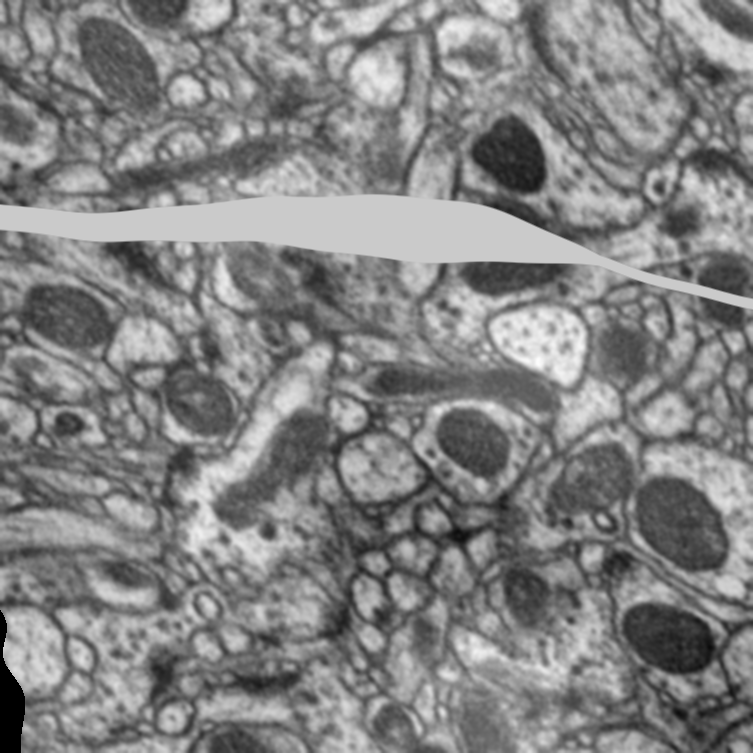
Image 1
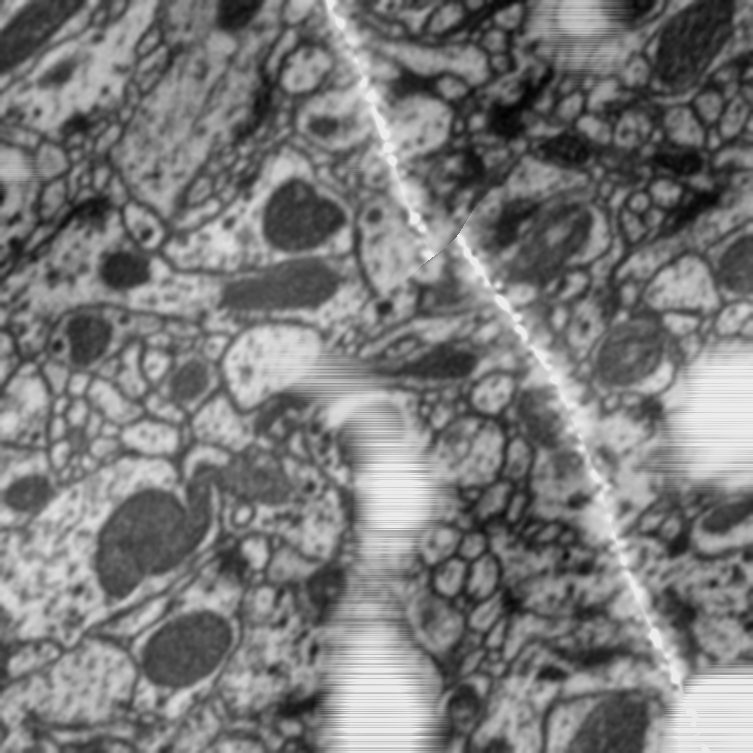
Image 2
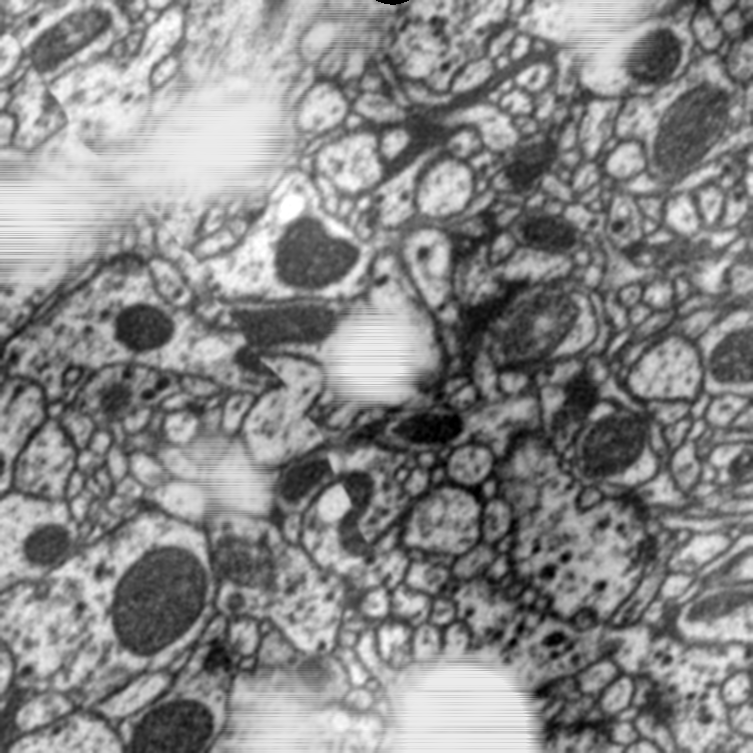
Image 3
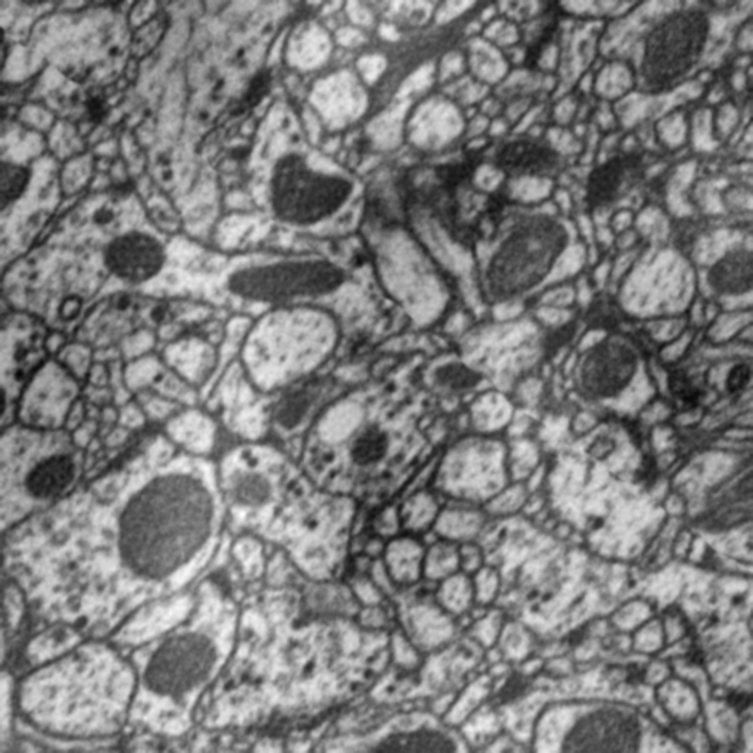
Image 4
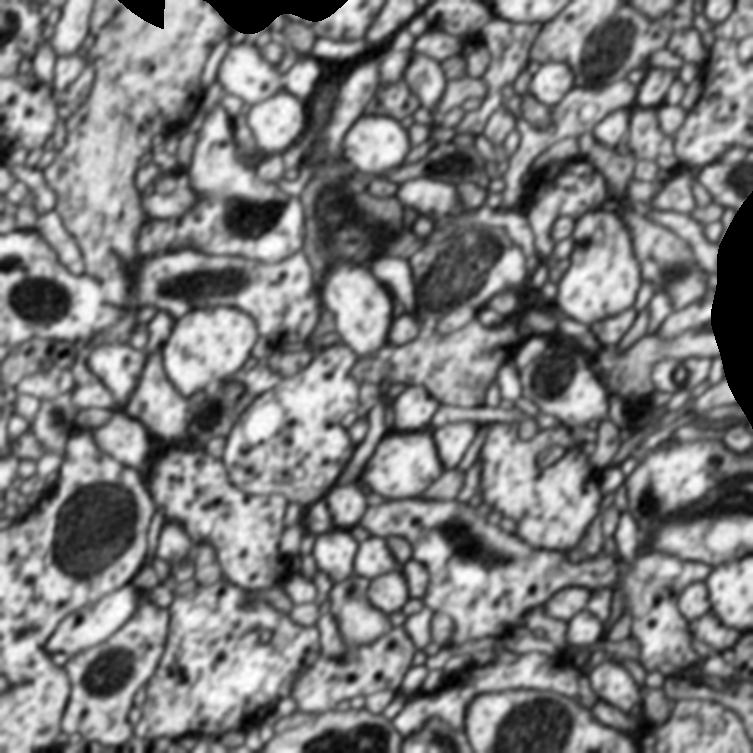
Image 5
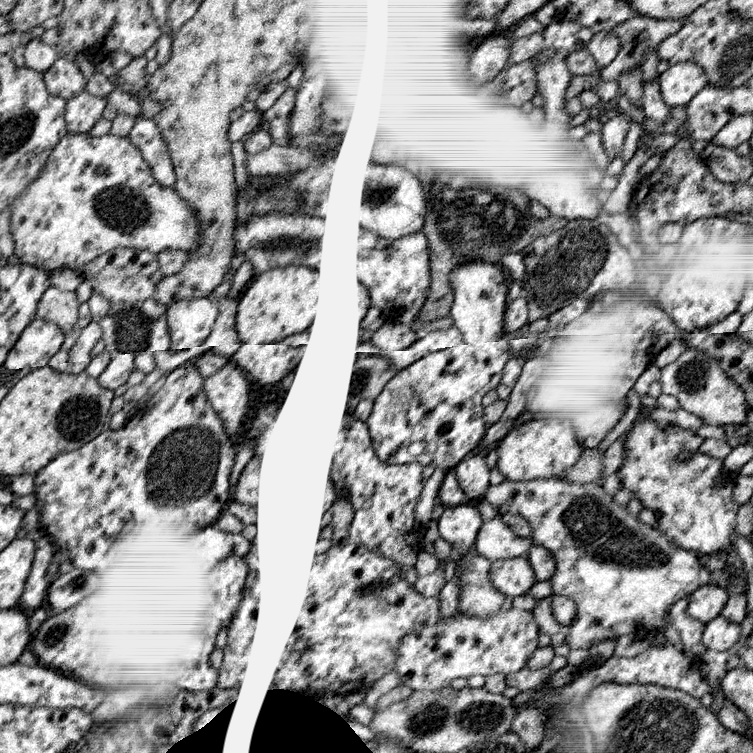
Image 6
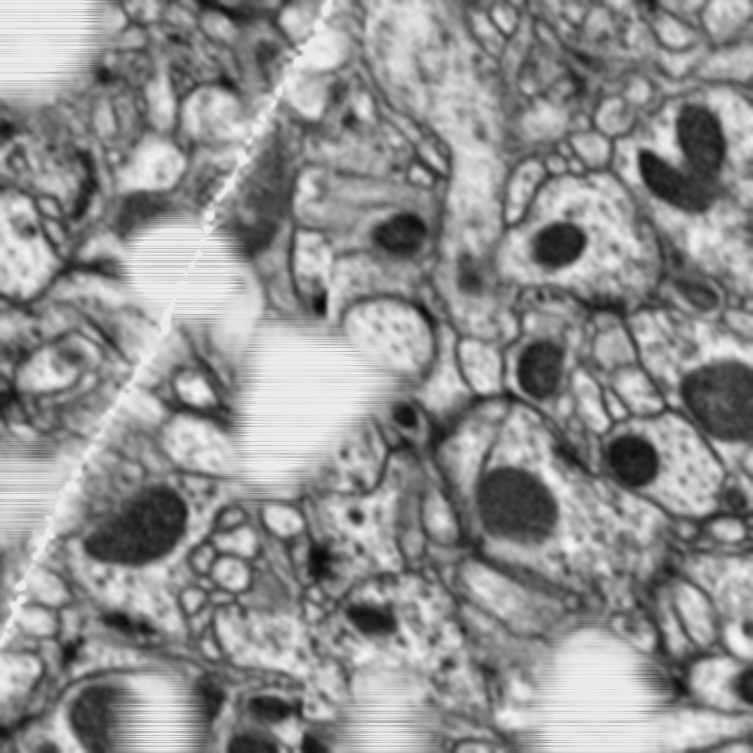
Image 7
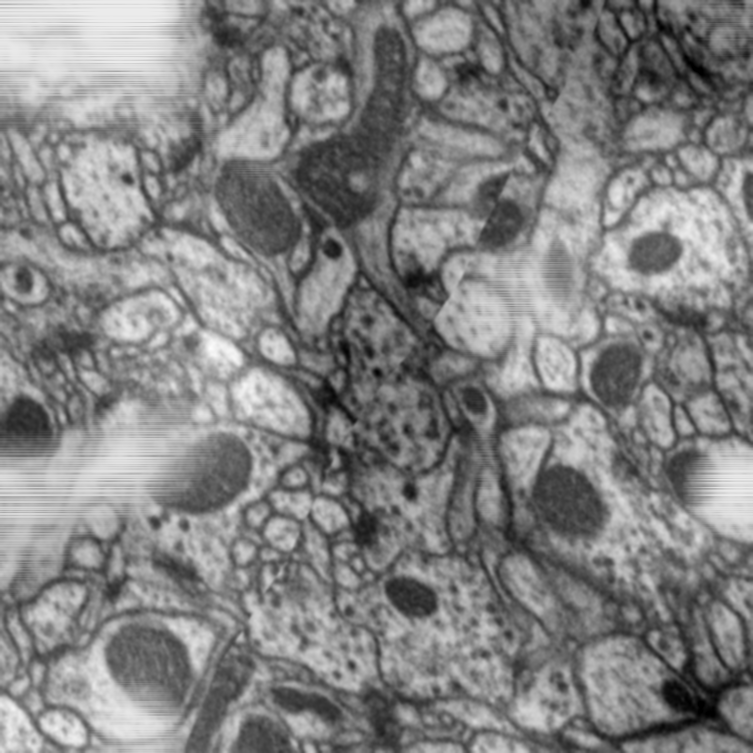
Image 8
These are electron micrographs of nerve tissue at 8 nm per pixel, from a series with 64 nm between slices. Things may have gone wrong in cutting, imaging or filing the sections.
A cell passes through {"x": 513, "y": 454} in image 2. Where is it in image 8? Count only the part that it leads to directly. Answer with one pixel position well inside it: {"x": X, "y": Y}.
{"x": 218, "y": 358}

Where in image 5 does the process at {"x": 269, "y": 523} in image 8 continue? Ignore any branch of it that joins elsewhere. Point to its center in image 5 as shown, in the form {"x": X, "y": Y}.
{"x": 389, "y": 592}

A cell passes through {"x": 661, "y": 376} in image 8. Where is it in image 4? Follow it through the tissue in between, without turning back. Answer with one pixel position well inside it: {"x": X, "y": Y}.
{"x": 77, "y": 357}

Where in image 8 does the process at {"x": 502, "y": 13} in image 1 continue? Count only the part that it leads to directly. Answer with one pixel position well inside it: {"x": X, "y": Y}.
{"x": 448, "y": 30}

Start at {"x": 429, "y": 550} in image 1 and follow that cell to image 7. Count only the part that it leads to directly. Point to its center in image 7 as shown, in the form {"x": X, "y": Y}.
{"x": 244, "y": 541}

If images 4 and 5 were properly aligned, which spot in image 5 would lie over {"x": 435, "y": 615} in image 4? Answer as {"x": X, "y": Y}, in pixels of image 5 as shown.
{"x": 366, "y": 612}

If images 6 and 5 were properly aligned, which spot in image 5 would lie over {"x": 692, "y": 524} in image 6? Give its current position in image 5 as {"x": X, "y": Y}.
{"x": 556, "y": 524}

